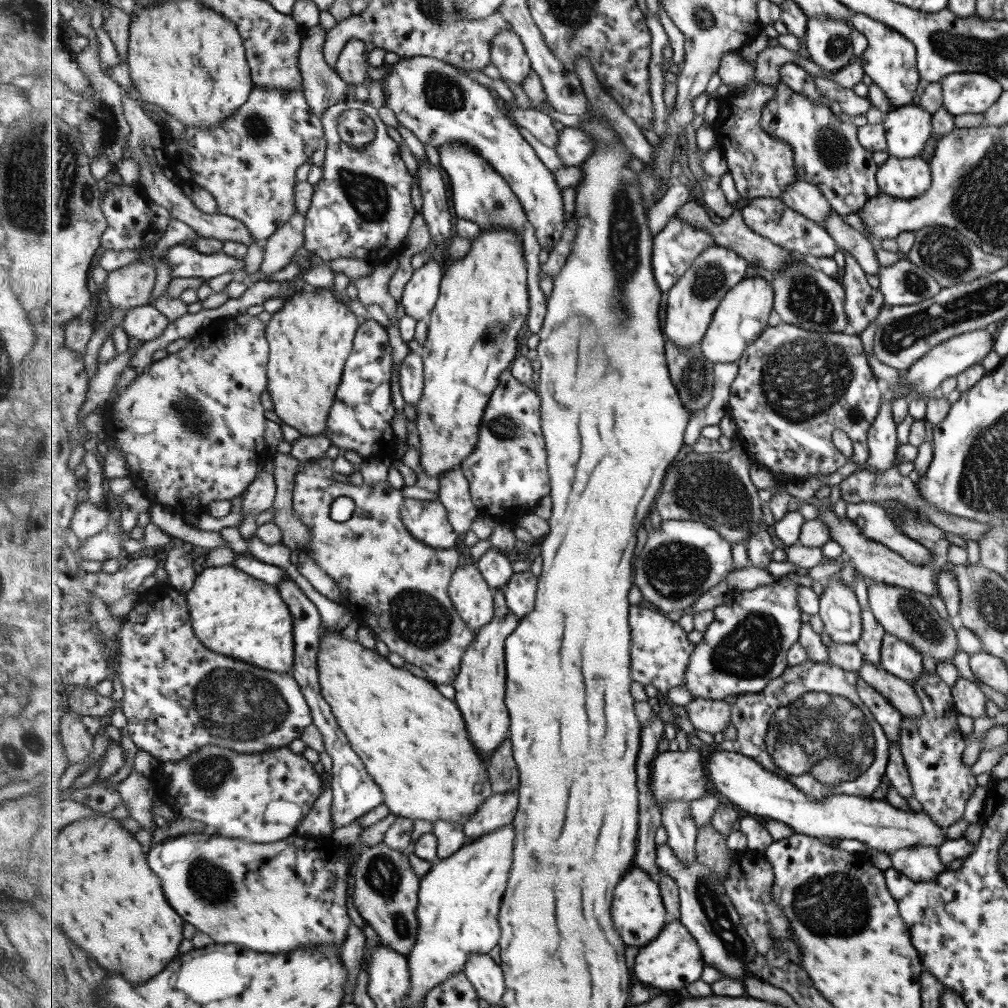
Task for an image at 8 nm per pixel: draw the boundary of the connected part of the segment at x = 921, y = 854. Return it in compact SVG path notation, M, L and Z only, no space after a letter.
M908 846L894 850L889 856L890 867L913 882L933 880L942 870L948 870L933 846Z

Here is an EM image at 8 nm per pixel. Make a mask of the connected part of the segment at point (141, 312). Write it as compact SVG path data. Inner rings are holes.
M152 304L129 310L123 318L121 327L127 335L147 342L159 338L169 323L170 318Z

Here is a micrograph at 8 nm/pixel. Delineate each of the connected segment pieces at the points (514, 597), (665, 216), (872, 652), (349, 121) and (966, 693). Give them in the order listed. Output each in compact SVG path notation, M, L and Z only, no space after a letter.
M533 572L515 573L505 588L508 605L519 617L535 611L539 579Z
M685 184L671 185L665 196L656 202L647 213L647 224L653 237L657 237L669 224L684 204L692 200L693 192Z
M861 611L861 634L859 635L856 647L861 653L863 661L869 661L880 665L880 644L885 634L883 627L874 619L871 611Z
M348 107L339 116L337 130L341 140L359 148L375 140L376 122L363 110Z
M957 677L950 687L950 695L959 715L967 716L973 720L984 717L985 697L975 683Z

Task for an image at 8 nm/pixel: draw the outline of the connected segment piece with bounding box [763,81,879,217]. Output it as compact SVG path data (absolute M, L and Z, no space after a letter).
M782 81L776 86L776 98L763 110L764 129L773 138L780 138L793 147L796 154L796 171L800 178L816 186L831 209L841 217L850 212L857 213L865 201L879 194L879 190L874 179L877 165L871 160L871 151L865 150L858 141L856 126L847 121L840 121L827 105L813 104L805 94L799 94Z

